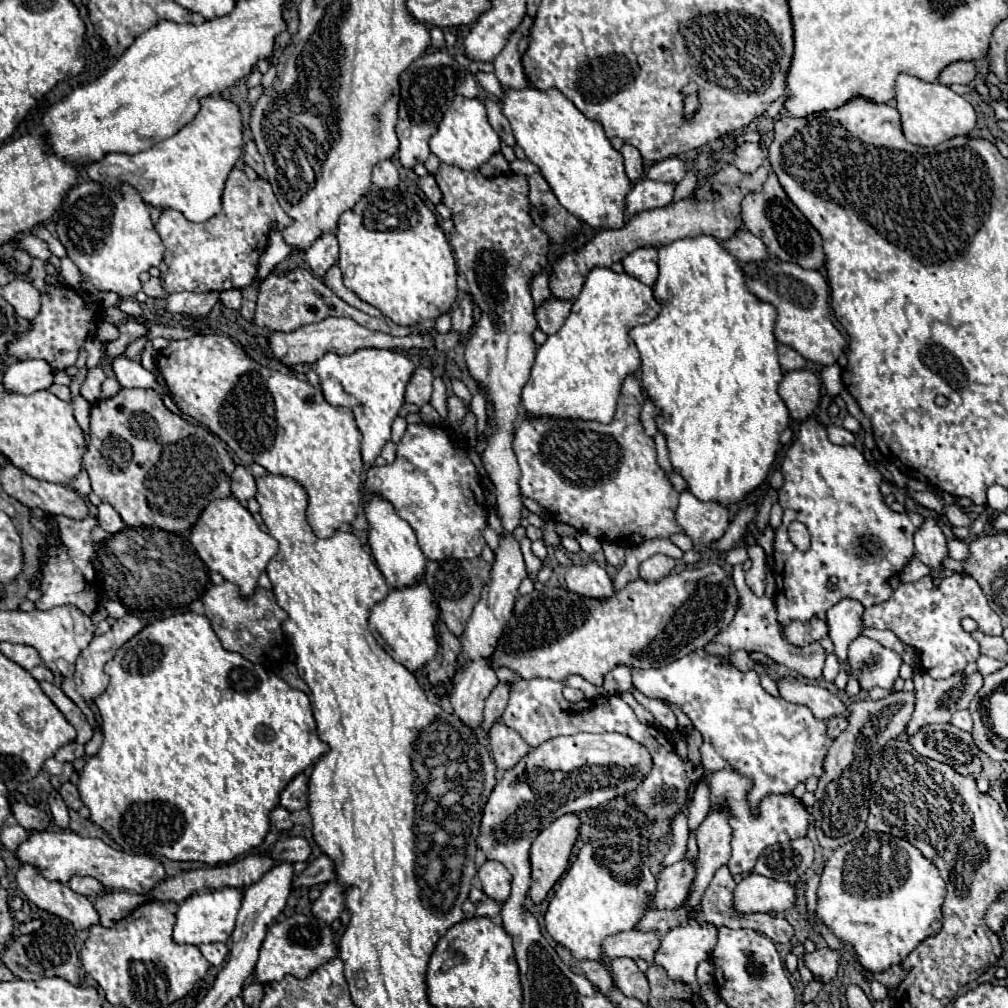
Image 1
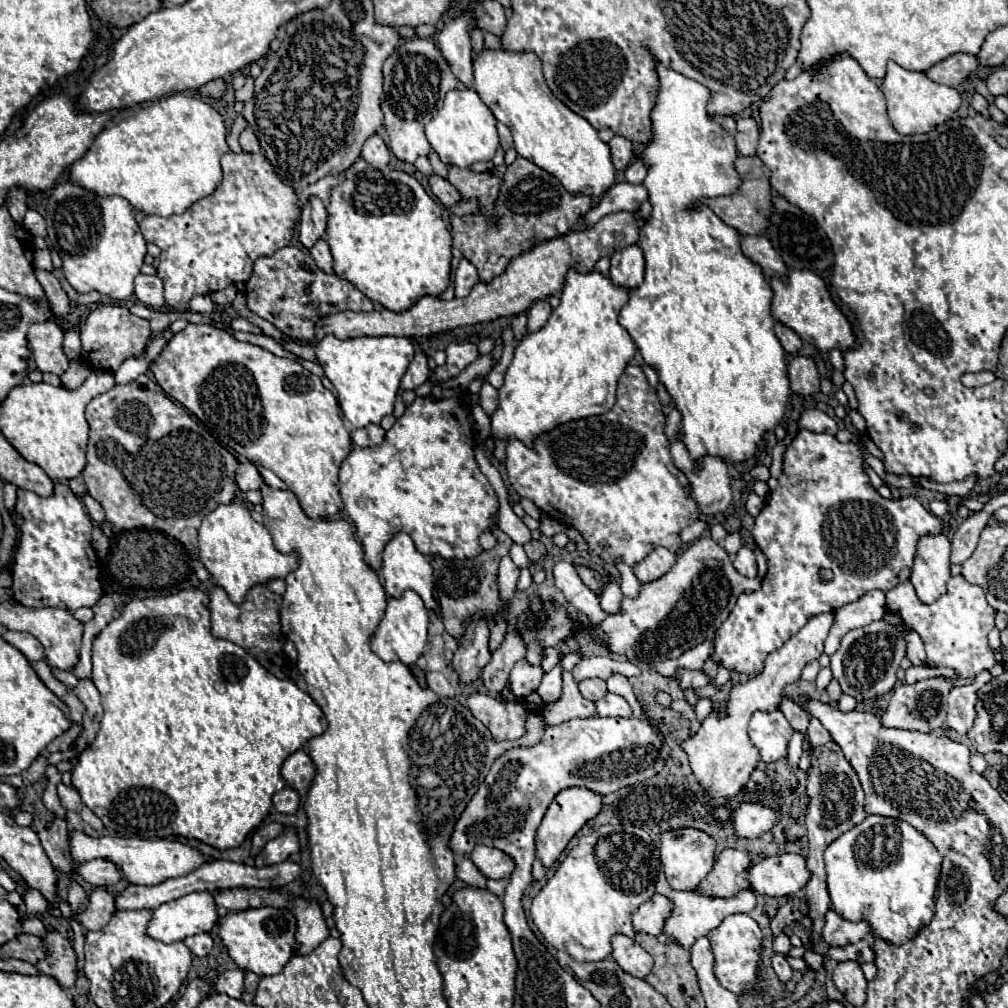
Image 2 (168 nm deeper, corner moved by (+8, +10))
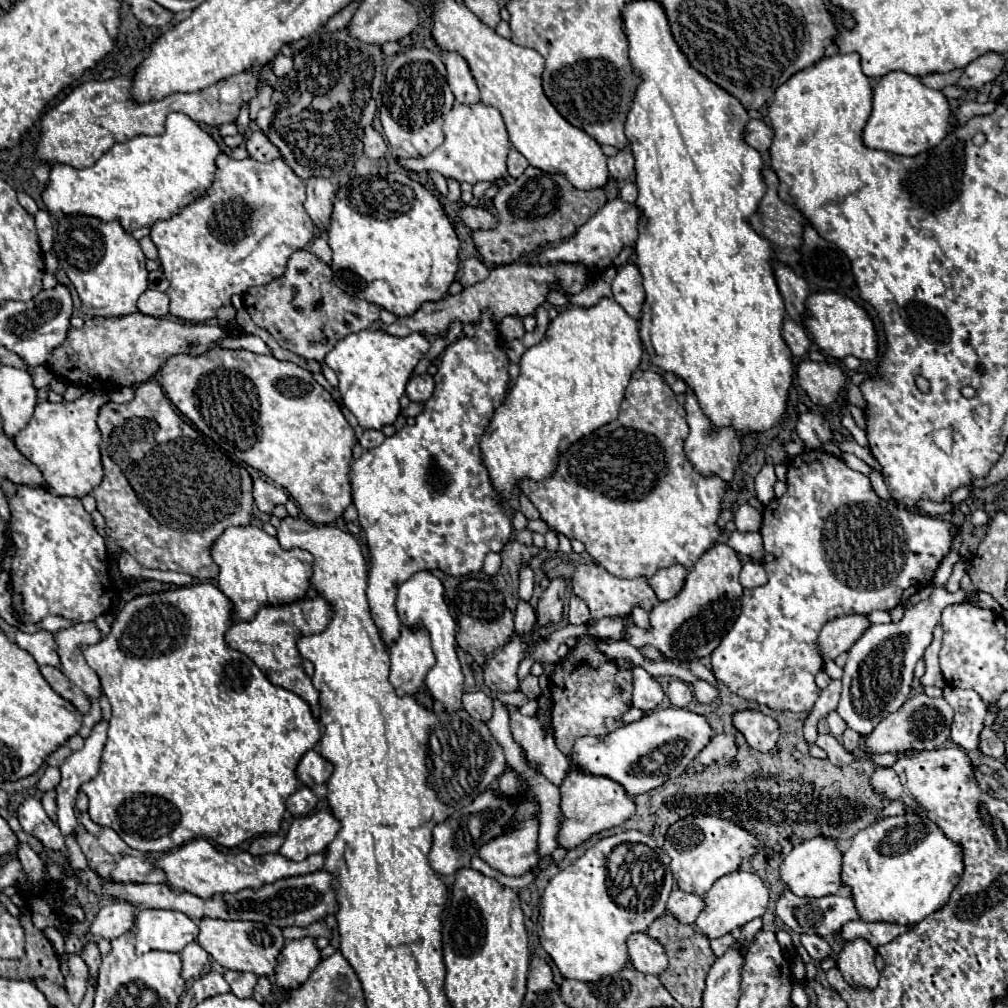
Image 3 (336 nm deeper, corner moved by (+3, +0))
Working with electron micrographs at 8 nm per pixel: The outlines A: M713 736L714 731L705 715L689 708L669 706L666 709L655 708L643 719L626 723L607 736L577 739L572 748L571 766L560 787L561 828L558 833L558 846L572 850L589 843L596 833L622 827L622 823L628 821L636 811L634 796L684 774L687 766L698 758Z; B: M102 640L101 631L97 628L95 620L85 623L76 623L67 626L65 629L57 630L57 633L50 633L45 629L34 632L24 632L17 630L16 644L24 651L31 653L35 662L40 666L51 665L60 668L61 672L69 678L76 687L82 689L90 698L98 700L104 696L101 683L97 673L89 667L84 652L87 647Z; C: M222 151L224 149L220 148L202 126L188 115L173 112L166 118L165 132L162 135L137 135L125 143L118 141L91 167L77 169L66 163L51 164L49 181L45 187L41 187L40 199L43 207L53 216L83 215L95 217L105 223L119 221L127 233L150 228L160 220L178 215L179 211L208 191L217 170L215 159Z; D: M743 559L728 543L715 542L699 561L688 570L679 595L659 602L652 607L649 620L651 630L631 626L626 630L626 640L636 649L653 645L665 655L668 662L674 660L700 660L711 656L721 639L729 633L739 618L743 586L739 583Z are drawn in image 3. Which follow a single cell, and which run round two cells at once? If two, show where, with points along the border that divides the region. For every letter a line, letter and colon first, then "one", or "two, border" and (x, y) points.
A: two, border (571, 765), (588, 773), (604, 774), (616, 781), (633, 796)
B: two, border (54, 633), (57, 650), (60, 667)
C: one
D: one

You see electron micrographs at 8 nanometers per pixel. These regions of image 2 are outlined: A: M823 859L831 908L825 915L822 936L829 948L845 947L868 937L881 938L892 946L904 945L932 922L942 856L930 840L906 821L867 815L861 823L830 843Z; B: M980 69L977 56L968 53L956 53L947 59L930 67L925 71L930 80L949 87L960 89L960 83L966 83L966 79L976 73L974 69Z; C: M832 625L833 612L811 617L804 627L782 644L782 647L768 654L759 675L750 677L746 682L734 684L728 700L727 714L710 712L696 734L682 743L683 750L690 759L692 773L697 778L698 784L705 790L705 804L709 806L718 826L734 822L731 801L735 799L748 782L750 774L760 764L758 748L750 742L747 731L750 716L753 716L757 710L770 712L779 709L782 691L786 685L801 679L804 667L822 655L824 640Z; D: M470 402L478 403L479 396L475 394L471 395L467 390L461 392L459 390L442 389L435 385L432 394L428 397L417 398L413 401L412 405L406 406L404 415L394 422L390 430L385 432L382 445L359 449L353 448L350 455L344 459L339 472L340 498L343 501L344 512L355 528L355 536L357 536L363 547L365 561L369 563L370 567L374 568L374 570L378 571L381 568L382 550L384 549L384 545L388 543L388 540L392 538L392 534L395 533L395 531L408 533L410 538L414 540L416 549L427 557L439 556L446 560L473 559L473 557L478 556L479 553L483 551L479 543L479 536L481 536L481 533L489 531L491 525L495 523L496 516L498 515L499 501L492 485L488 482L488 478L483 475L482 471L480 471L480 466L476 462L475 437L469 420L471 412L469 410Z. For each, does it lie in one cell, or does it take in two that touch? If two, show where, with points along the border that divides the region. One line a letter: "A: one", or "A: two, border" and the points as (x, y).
A: two, border (830, 908), (847, 920), (863, 920), (869, 926), (870, 936)
B: one
C: one
D: one

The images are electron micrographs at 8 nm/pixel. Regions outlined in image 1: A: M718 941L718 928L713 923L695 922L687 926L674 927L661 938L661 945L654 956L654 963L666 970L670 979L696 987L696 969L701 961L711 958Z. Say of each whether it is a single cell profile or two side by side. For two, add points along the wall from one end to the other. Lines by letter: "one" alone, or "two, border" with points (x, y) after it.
A: one

